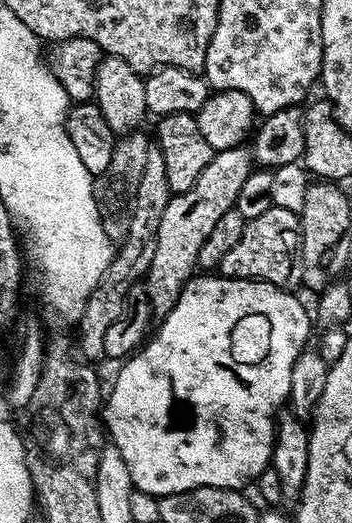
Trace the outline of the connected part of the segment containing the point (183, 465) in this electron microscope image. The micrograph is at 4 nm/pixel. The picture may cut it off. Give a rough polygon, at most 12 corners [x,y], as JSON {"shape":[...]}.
{"shape":[[195,275],[121,362],[109,440],[139,493],[245,490],[310,321]]}

